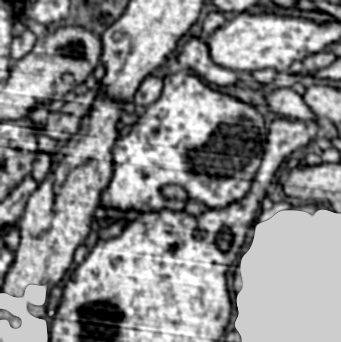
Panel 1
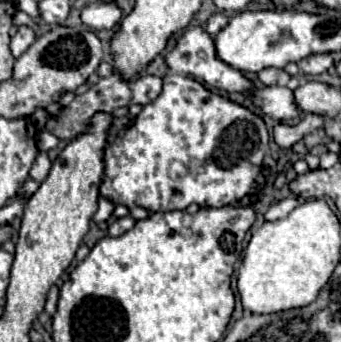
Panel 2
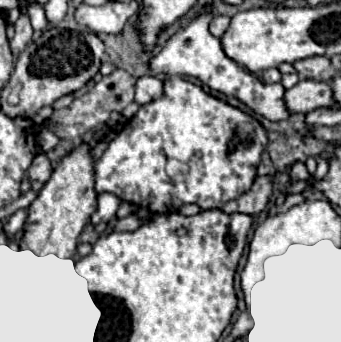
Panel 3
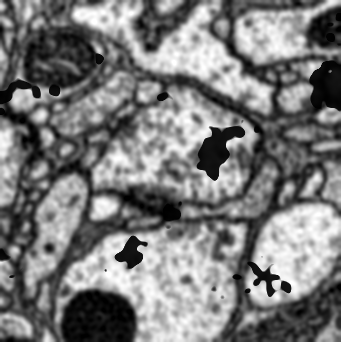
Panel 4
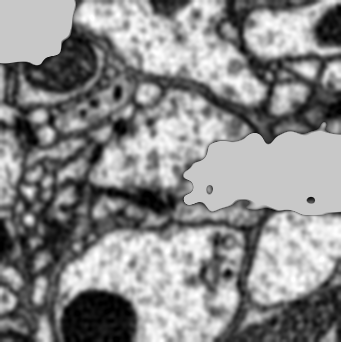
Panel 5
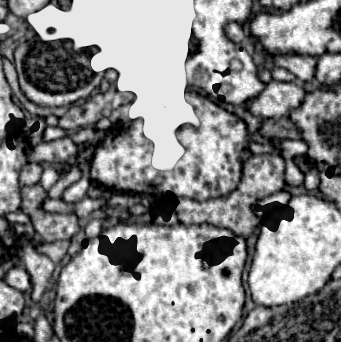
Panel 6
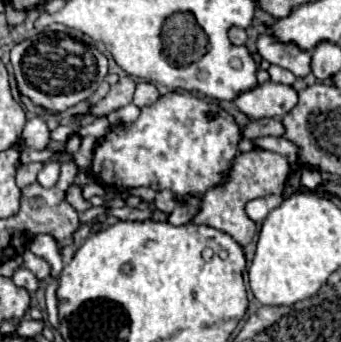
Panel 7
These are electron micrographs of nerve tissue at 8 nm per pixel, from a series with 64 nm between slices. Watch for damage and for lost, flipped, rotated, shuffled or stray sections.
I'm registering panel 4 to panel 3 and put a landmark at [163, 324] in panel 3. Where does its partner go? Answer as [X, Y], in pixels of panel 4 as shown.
[163, 324]

